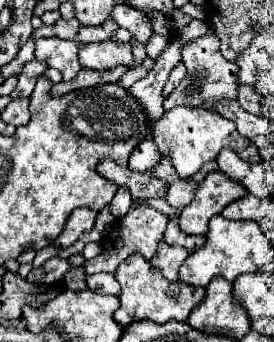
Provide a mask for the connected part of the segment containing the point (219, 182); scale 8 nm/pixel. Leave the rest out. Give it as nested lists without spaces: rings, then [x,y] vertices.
[[[212,171],[198,185],[196,195],[190,205],[180,213],[180,229],[188,235],[204,235],[208,231],[210,217],[222,213],[222,209],[244,197],[246,189],[238,181],[230,181],[222,171]]]

